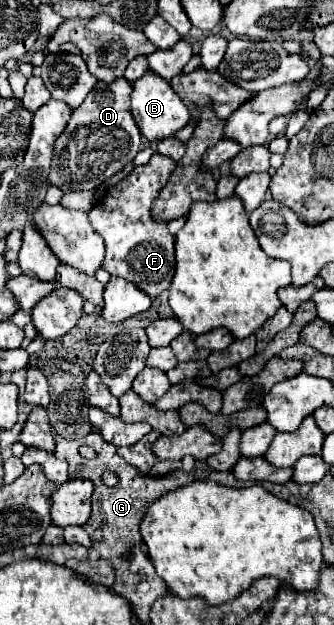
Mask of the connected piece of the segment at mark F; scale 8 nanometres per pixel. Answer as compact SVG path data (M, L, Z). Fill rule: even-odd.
M155 153L149 163L135 167L129 177L109 187L99 203L89 211L89 215L95 215L95 219L89 219L91 223L95 223L93 229L105 239L107 255L103 259L103 269L111 275L131 281L151 299L167 291L175 275L175 239L165 223L155 223L155 219L151 219L149 215L151 201L155 199L163 183L167 183L167 177L173 169L175 161L171 157ZM115 215L119 215L119 219L115 219ZM99 219L103 219L103 227L99 227Z

